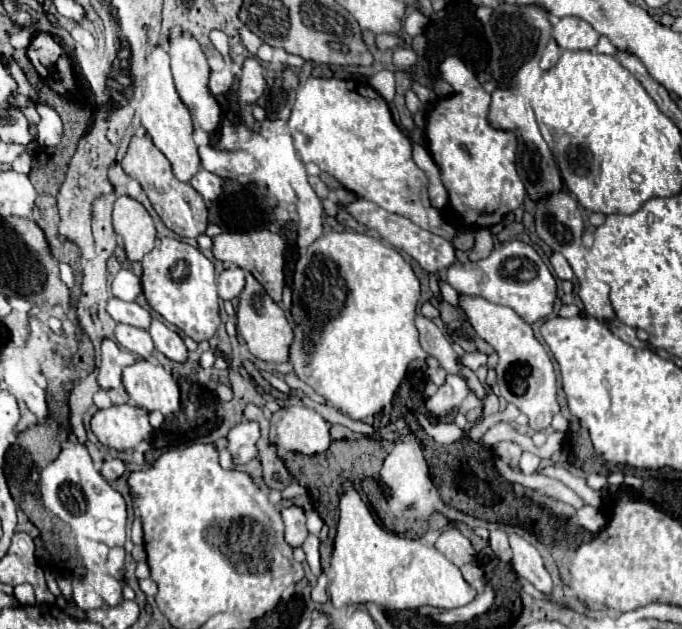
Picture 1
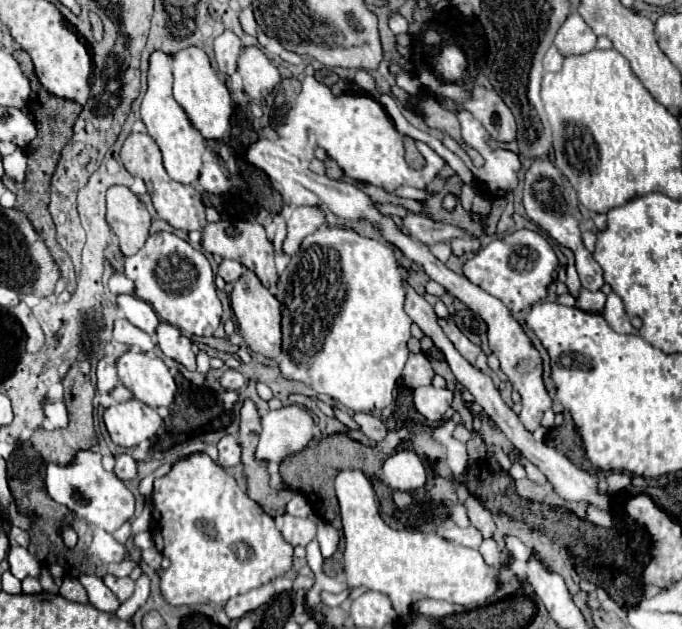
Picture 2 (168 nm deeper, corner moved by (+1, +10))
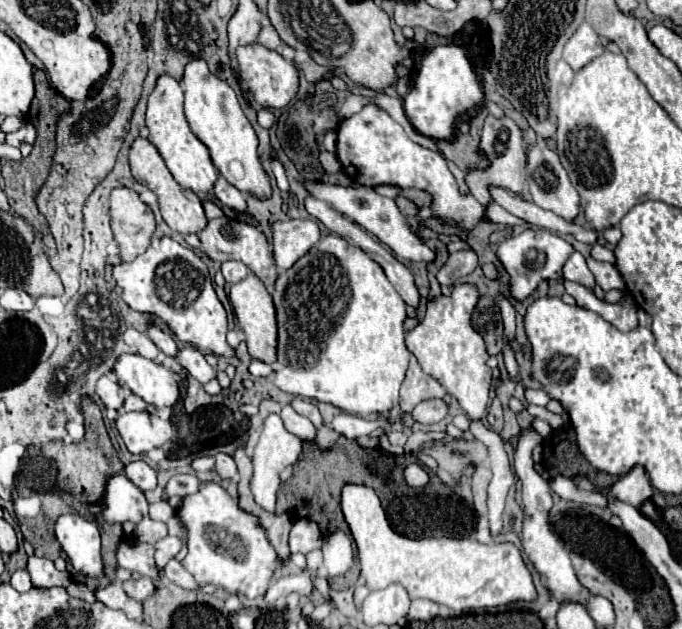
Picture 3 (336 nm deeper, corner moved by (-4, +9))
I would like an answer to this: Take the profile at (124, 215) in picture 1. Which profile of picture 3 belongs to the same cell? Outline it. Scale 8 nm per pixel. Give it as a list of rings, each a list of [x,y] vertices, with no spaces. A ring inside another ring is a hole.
[[[118,187],[110,195],[110,217],[122,261],[132,261],[142,255],[156,227],[152,209],[132,189]]]

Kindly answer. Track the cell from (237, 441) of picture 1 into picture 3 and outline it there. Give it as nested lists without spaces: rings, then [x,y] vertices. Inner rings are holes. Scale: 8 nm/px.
[[[218,453],[216,455],[216,471],[222,479],[234,479],[238,469],[236,469],[236,463],[232,459],[232,455],[228,453]]]

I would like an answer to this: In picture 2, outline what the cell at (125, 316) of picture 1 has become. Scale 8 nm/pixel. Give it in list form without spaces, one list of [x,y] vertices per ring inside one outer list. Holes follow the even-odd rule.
[[[121,294],[121,296],[117,296],[117,306],[119,306],[121,316],[125,316],[131,324],[141,328],[143,332],[147,332],[151,336],[157,332],[159,316],[147,302],[139,300],[133,294]]]

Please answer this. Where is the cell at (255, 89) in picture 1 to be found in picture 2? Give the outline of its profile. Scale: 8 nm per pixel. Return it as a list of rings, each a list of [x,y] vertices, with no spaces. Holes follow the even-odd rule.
[[[255,46],[243,48],[237,62],[237,72],[243,76],[245,92],[253,100],[261,100],[269,96],[281,82],[281,74],[277,66],[265,56],[263,50]]]

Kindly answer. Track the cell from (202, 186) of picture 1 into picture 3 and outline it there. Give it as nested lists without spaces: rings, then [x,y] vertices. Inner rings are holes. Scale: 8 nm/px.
[[[222,175],[218,177],[218,181],[214,183],[214,193],[220,199],[220,203],[232,207],[234,211],[246,211],[246,201],[244,201],[244,193],[238,191],[234,185],[230,185]]]

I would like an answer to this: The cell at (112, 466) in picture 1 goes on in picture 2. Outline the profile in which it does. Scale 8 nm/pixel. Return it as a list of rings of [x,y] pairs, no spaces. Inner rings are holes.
[[[129,454],[117,456],[115,474],[117,474],[117,478],[121,478],[121,480],[133,480],[133,478],[137,476],[137,462],[135,462]]]

